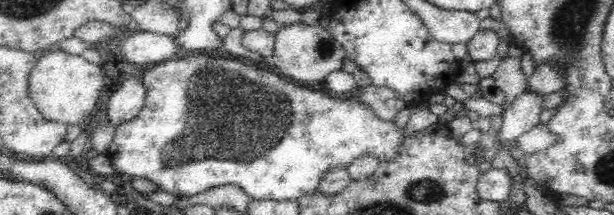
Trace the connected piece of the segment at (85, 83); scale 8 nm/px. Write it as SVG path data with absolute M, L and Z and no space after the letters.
M54 48L43 53L32 67L29 79L29 96L36 109L48 121L57 124L83 127L91 114L96 112L101 91L107 85L101 68L87 62L82 55L72 55Z

